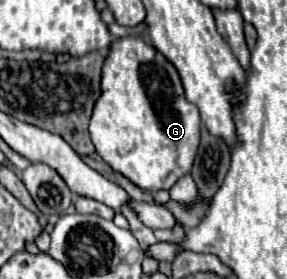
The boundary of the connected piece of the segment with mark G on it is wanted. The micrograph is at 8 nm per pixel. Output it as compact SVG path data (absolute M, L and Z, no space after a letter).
M141 36L115 38L103 62L101 96L95 102L93 116L89 122L89 132L97 154L113 170L119 170L139 188L147 192L155 192L161 188L169 190L183 174L189 174L199 146L199 130L199 110L195 104L187 102L175 66Z

